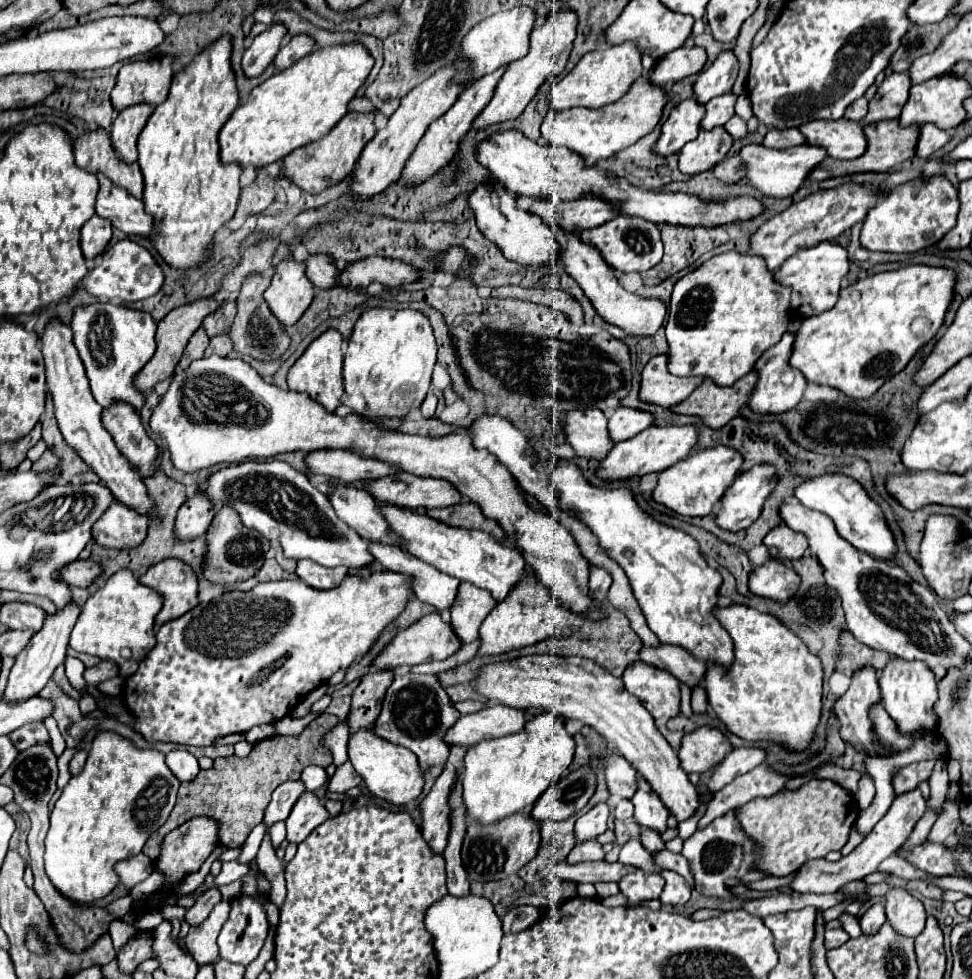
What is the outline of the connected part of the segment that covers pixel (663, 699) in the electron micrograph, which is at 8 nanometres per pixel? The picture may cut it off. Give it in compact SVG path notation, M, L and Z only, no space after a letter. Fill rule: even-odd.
M639 661L639 665L631 665L631 669L623 673L623 683L625 689L633 693L655 719L671 719L679 715L679 683L669 673L651 669L651 665Z

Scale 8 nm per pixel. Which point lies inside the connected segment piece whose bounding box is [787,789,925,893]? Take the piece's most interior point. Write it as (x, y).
(817, 876)

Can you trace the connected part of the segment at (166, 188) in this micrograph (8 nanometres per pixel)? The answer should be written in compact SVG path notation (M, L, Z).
M221 37L183 73L177 73L169 97L155 107L137 141L137 163L145 181L143 205L153 217L153 231L147 239L173 269L201 267L211 257L213 235L237 209L241 167L223 165L217 149L219 129L239 105L229 57L231 39Z

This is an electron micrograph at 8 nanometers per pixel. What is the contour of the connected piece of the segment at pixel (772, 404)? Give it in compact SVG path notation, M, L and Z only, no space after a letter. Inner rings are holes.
M785 333L777 345L767 349L757 359L757 363L753 367L757 371L757 383L755 383L755 389L751 391L749 399L747 399L747 407L753 413L781 415L781 413L787 413L789 409L793 409L801 401L803 391L807 387L807 381L803 381L803 375L797 369L791 369L791 365L787 365L787 353L791 353L791 341L793 341L791 333Z

